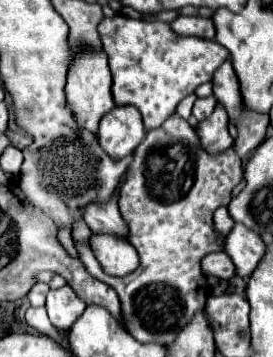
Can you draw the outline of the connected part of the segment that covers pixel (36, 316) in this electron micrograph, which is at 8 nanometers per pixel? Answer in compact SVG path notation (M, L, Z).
M30 307L26 311L26 323L30 327L34 327L36 331L40 331L40 333L46 333L50 337L56 337L56 329L50 325L50 319L48 319L44 307Z

